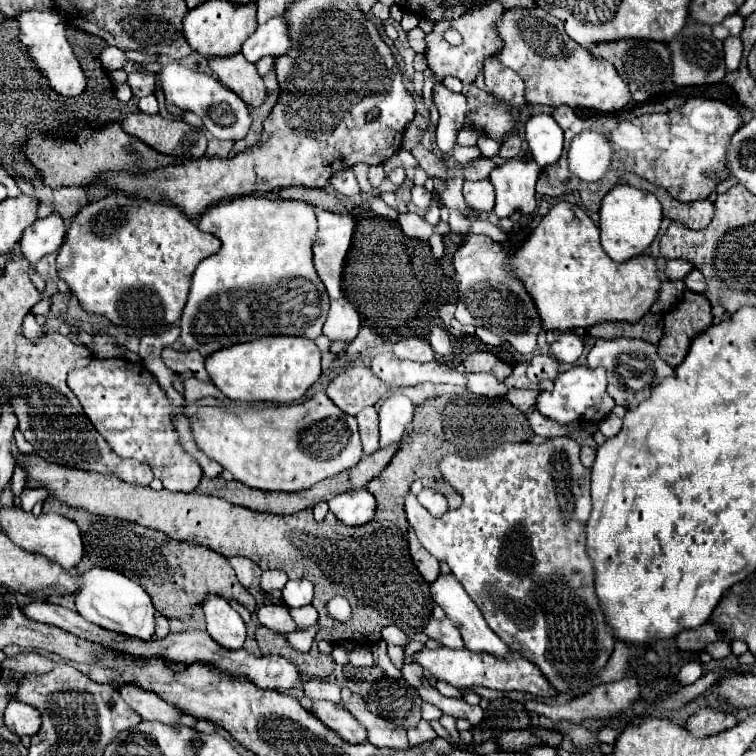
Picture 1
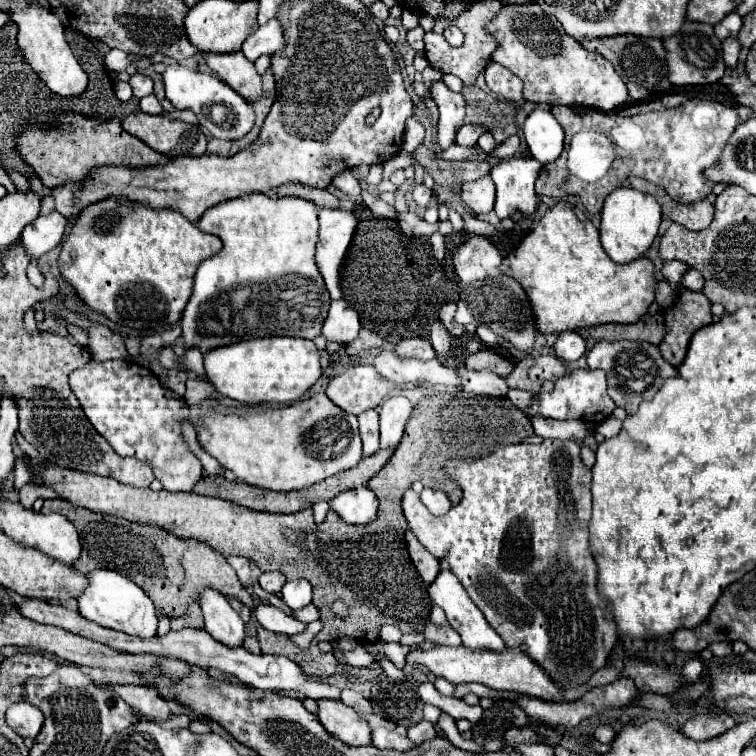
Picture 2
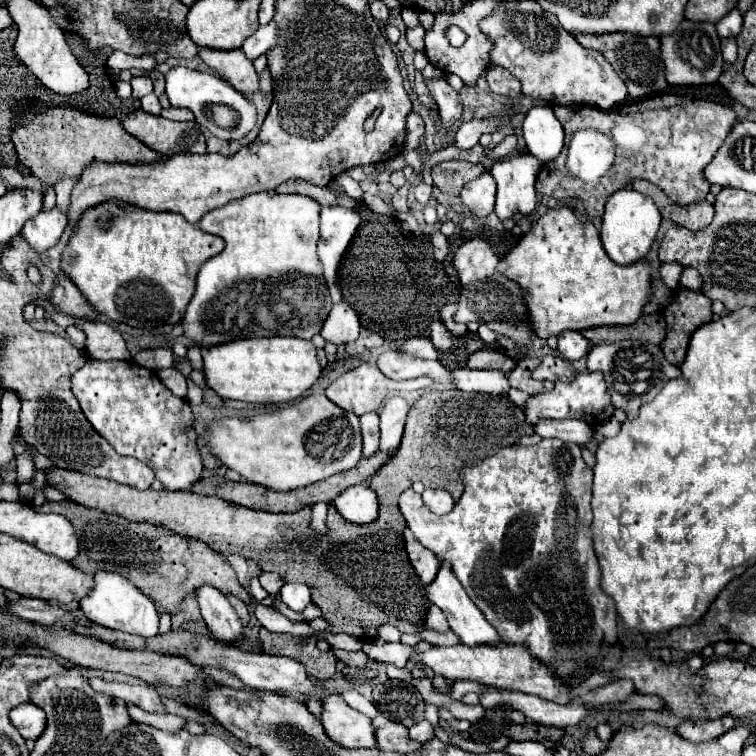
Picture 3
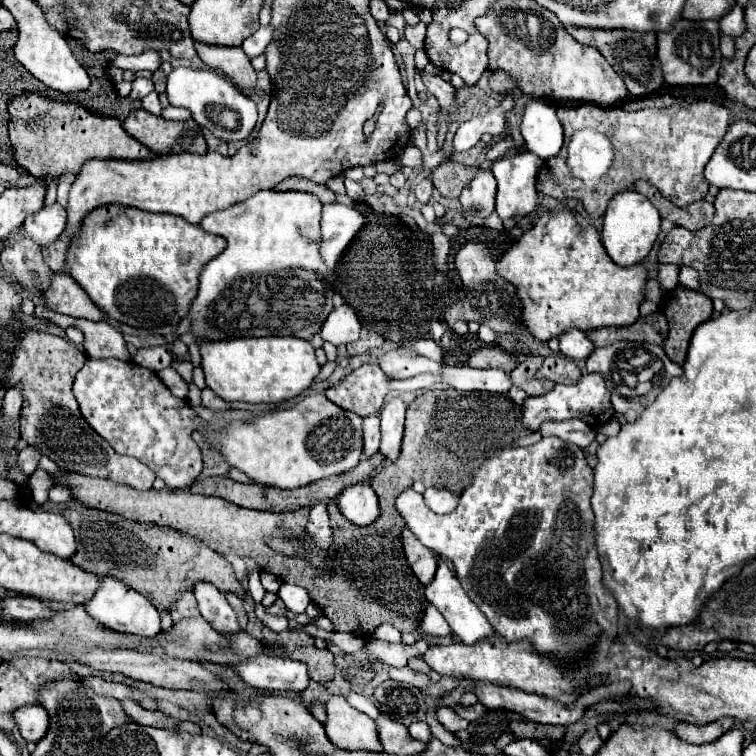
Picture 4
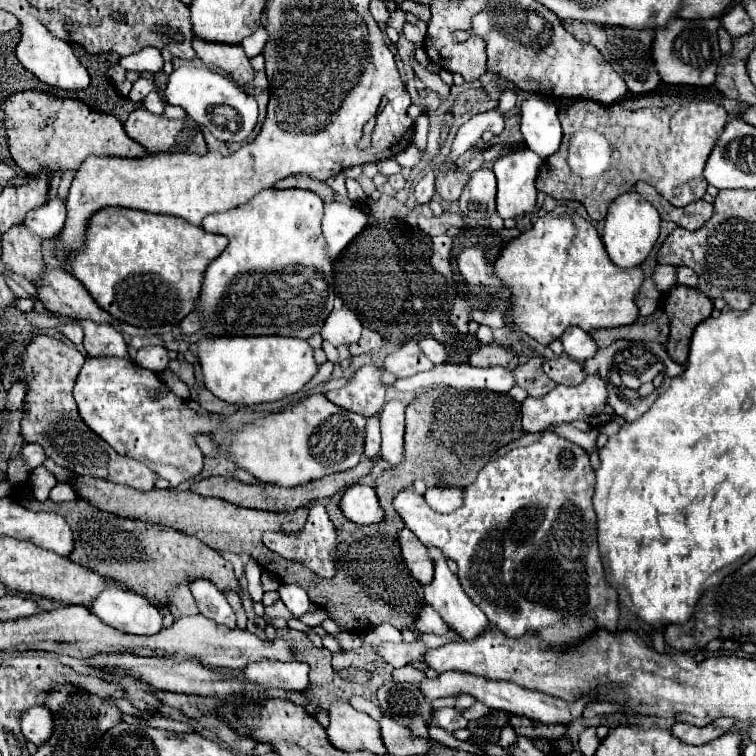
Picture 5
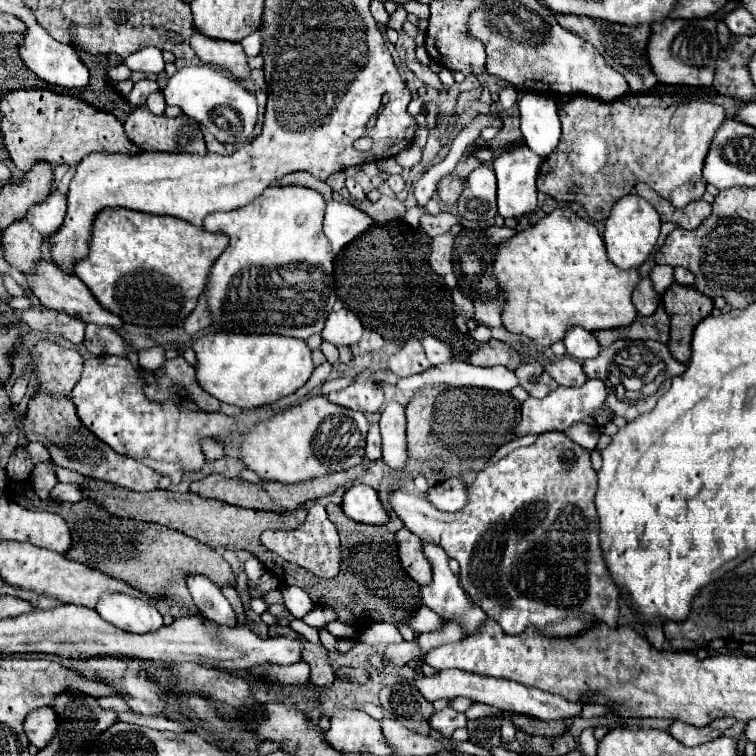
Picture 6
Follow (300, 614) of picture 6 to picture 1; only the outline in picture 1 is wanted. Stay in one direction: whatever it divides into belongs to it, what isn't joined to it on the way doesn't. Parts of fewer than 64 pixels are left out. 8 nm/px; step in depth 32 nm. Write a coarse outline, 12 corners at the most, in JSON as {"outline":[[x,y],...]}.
{"outline":[[288,580],[282,600],[288,608],[312,602],[308,580]]}

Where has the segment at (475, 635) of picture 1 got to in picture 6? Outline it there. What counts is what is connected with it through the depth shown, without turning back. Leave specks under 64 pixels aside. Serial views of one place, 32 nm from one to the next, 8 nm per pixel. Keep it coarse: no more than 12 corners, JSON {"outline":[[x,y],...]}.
{"outline":[[422,540],[434,582],[420,588],[422,604],[466,632],[484,622],[448,566],[448,554]]}

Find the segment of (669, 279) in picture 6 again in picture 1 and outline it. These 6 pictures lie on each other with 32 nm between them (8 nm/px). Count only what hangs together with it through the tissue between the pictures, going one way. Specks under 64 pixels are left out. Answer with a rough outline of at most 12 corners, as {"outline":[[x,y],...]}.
{"outline":[[670,260],[666,274],[672,282],[682,280],[694,266]]}

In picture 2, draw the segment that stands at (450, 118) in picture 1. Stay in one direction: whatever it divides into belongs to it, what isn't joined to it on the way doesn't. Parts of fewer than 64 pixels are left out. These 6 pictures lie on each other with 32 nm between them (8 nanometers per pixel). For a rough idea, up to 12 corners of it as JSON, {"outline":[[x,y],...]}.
{"outline":[[442,80],[432,82],[430,96],[440,110],[438,144],[454,144],[464,124],[466,104]]}

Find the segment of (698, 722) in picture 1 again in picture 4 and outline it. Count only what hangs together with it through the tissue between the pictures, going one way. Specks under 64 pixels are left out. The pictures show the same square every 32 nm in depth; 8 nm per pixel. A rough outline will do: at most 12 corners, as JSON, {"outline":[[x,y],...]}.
{"outline":[[734,718],[704,724],[680,722],[674,734],[690,744],[720,738],[736,722]]}

